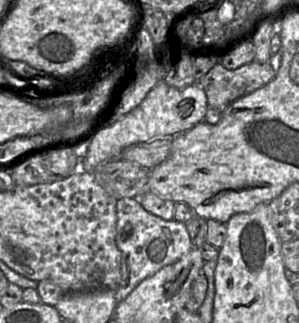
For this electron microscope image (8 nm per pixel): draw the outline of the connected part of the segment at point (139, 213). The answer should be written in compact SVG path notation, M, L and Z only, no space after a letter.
M125 197L116 201L116 245L120 251L120 284L115 290L117 303L125 299L144 279L166 265L178 261L193 247L184 222L164 220L146 211L139 197Z

